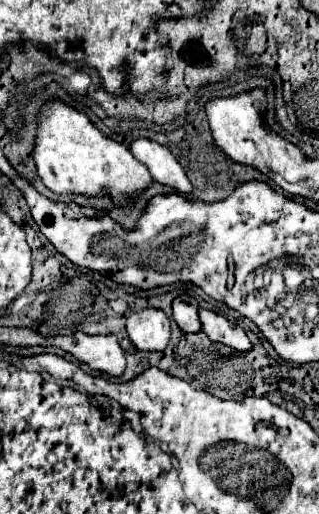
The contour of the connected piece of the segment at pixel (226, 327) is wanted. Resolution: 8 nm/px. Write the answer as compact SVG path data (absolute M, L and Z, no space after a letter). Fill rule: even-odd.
M201 309L199 315L201 315L201 323L203 323L203 333L207 333L207 337L211 341L223 343L223 345L233 347L237 351L251 351L253 349L253 343L247 337L247 333L241 327L237 327L235 323L231 323L229 319L225 319L223 315L217 315L207 309Z

